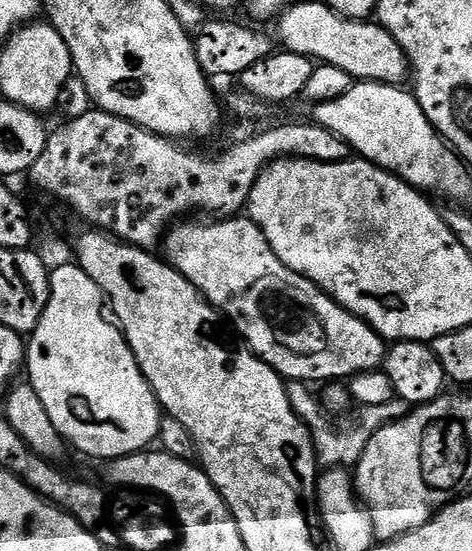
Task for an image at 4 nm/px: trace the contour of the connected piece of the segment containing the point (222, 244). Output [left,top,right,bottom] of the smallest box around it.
[163,215,387,383]

